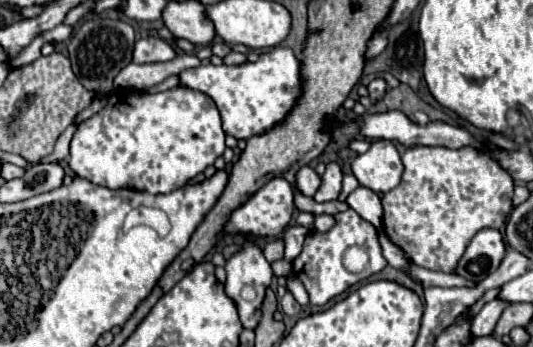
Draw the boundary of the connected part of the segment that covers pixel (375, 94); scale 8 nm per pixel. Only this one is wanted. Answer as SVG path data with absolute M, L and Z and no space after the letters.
M374 79L370 85L368 85L368 93L370 93L370 99L372 101L380 101L386 93L386 83L382 79Z

